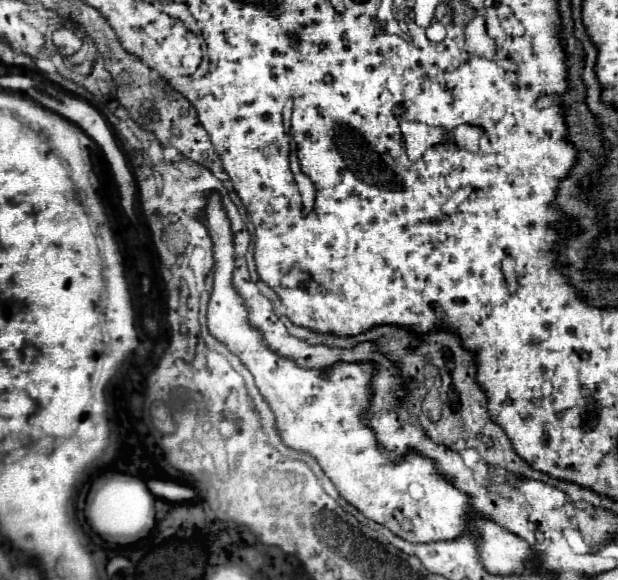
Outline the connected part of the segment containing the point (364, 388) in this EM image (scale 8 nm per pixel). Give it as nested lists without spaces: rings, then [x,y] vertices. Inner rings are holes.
[[[212,194],[208,210],[206,210],[206,220],[208,220],[208,230],[214,240],[214,290],[210,296],[208,304],[208,330],[214,334],[218,340],[222,340],[242,362],[244,366],[254,374],[256,386],[262,392],[262,396],[268,400],[276,414],[276,424],[280,430],[280,436],[288,448],[308,452],[318,460],[326,476],[334,482],[336,490],[344,500],[348,500],[352,506],[356,506],[368,520],[374,520],[400,538],[408,542],[438,542],[438,540],[452,540],[462,532],[464,528],[464,514],[468,506],[468,496],[464,496],[460,490],[456,490],[448,480],[438,476],[434,470],[432,460],[418,456],[418,454],[408,454],[402,458],[398,464],[390,464],[388,454],[376,444],[374,434],[370,428],[362,424],[362,412],[368,408],[372,392],[368,388],[370,378],[374,374],[374,366],[368,364],[336,364],[326,376],[320,376],[314,370],[300,370],[290,364],[290,360],[284,360],[270,352],[266,344],[262,342],[262,334],[252,328],[246,320],[248,312],[244,308],[244,302],[240,294],[232,288],[232,272],[234,272],[234,248],[232,248],[232,230],[230,222],[226,218],[226,212],[220,204],[220,198]],[[394,512],[402,512],[410,522],[412,522],[412,532],[404,532],[400,524],[394,518]]]

